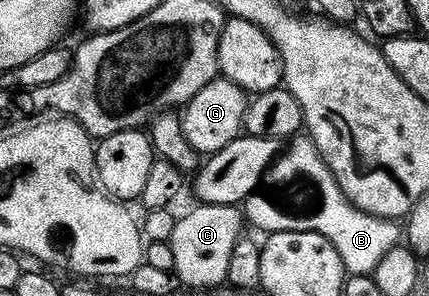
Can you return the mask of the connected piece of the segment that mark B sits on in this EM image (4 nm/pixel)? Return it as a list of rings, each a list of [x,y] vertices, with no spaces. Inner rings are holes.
[[[308,137],[294,138],[278,154],[273,164],[265,170],[263,183],[285,183],[285,179],[293,179],[293,175],[305,175],[305,179],[313,179],[313,187],[317,187],[317,211],[305,211],[305,215],[285,215],[285,211],[277,211],[277,203],[265,203],[265,194],[254,193],[245,200],[243,215],[248,222],[250,219],[261,230],[261,233],[274,231],[319,233],[327,237],[331,245],[335,245],[346,272],[354,275],[372,273],[375,265],[379,265],[380,259],[383,258],[383,253],[387,253],[387,249],[398,246],[403,235],[402,228],[392,219],[380,219],[355,209],[355,205],[347,201],[335,177],[329,172],[329,167],[317,150],[317,144]]]

